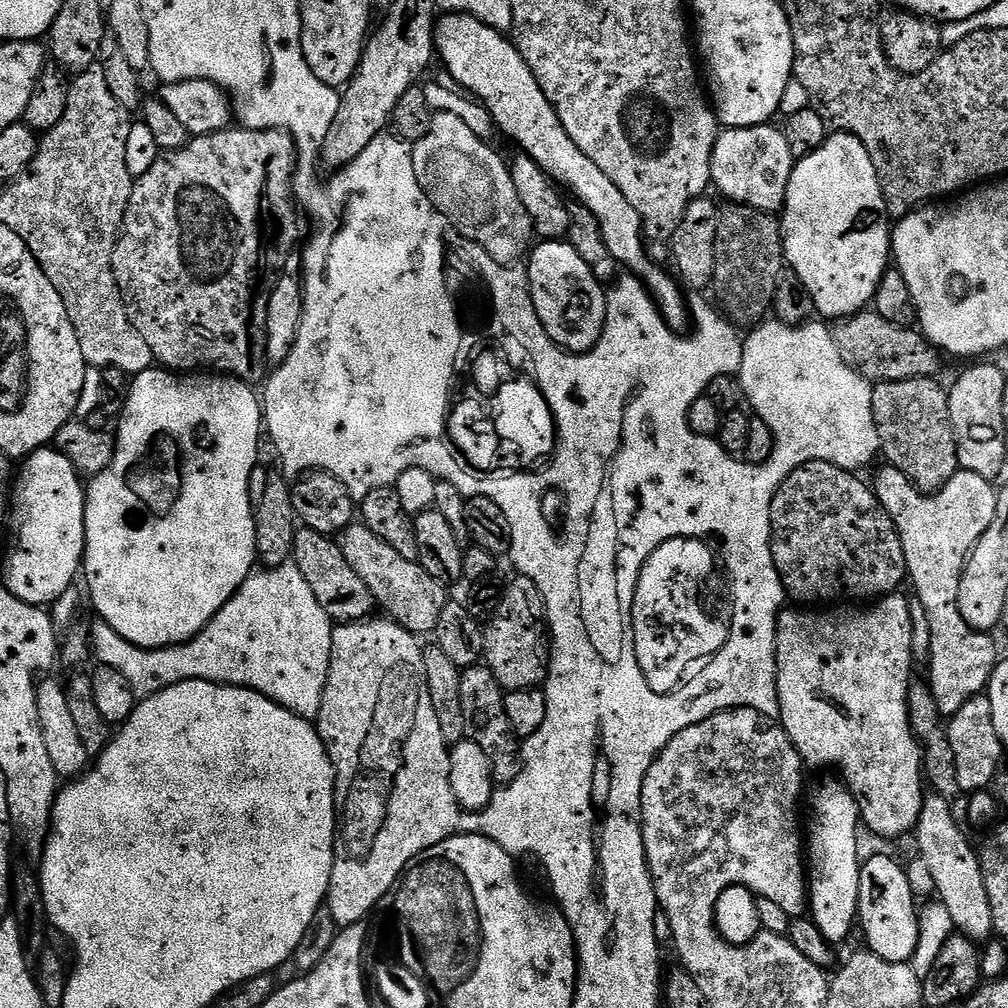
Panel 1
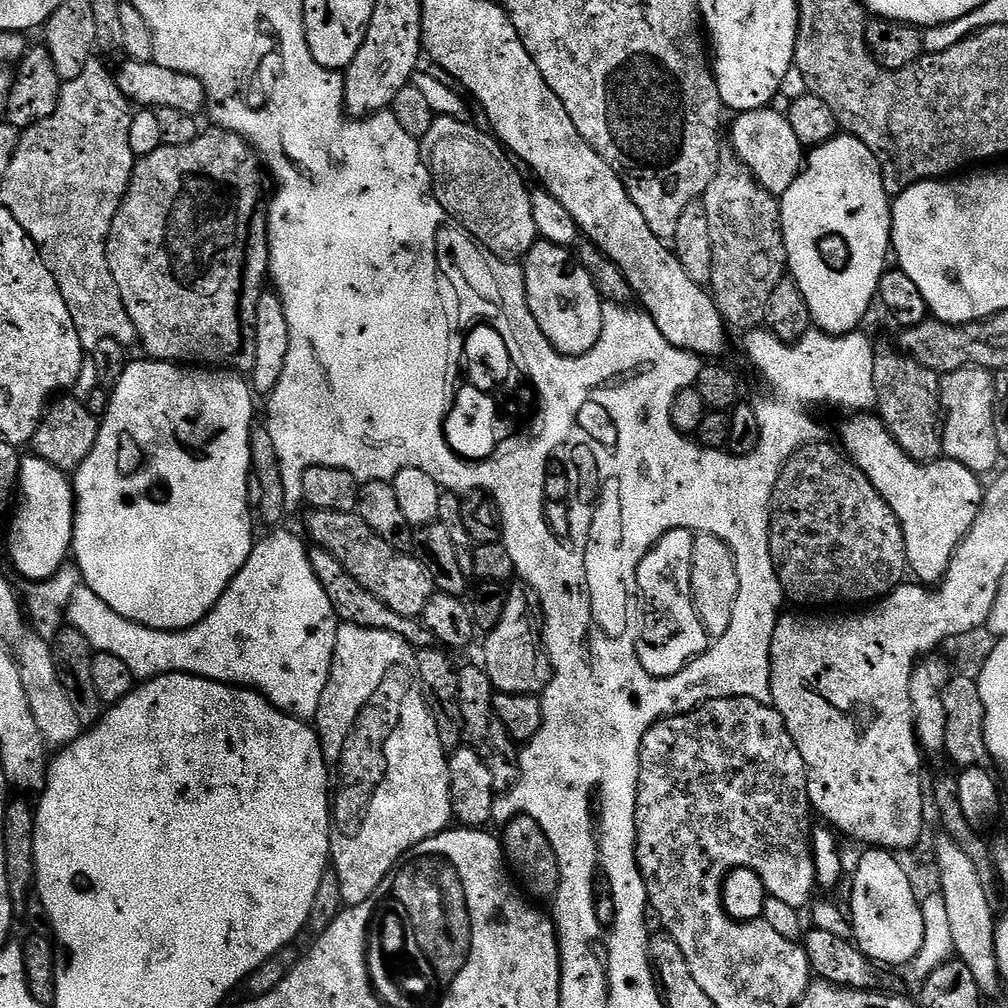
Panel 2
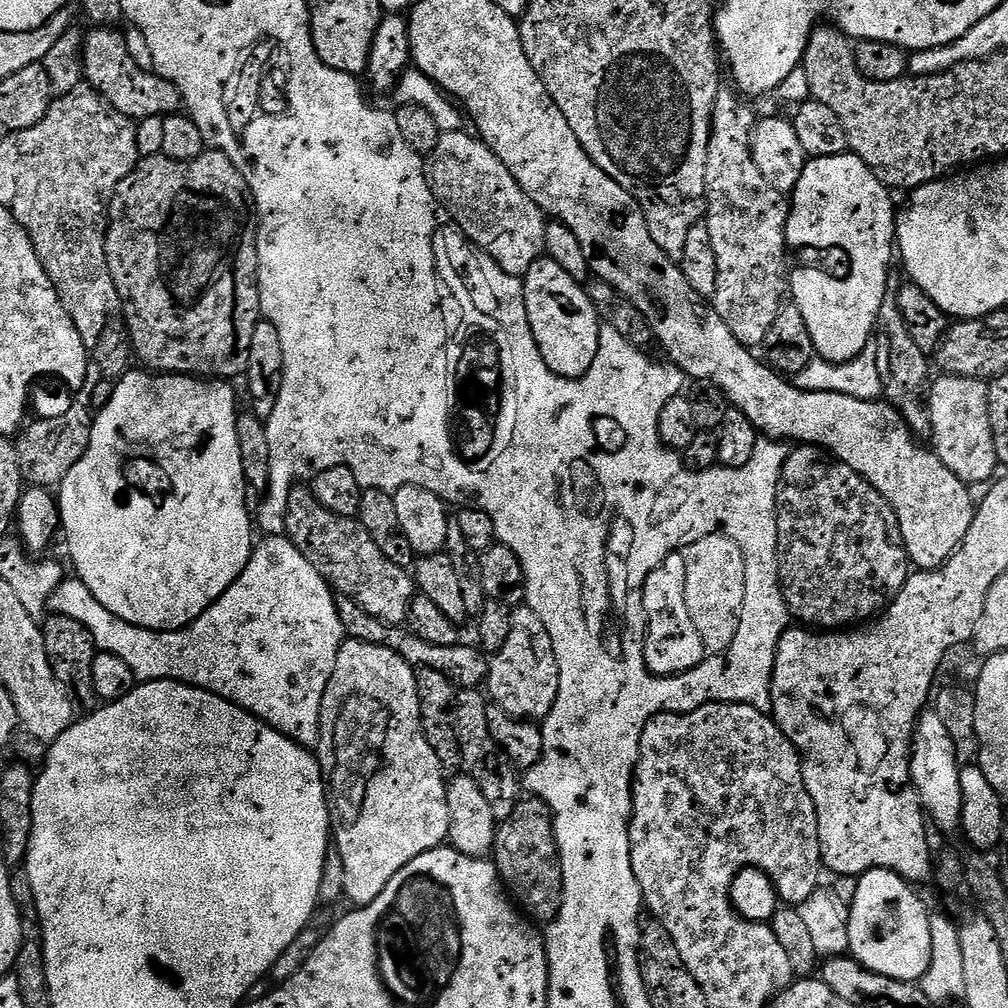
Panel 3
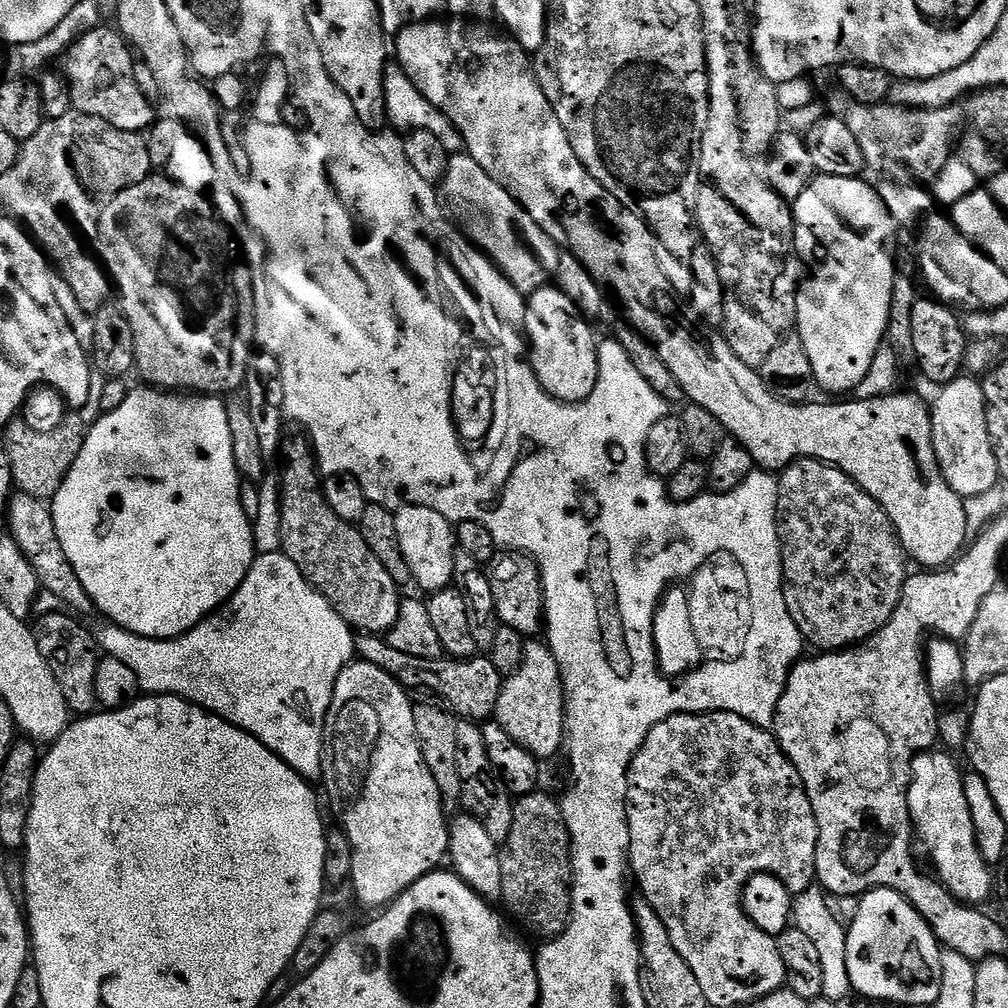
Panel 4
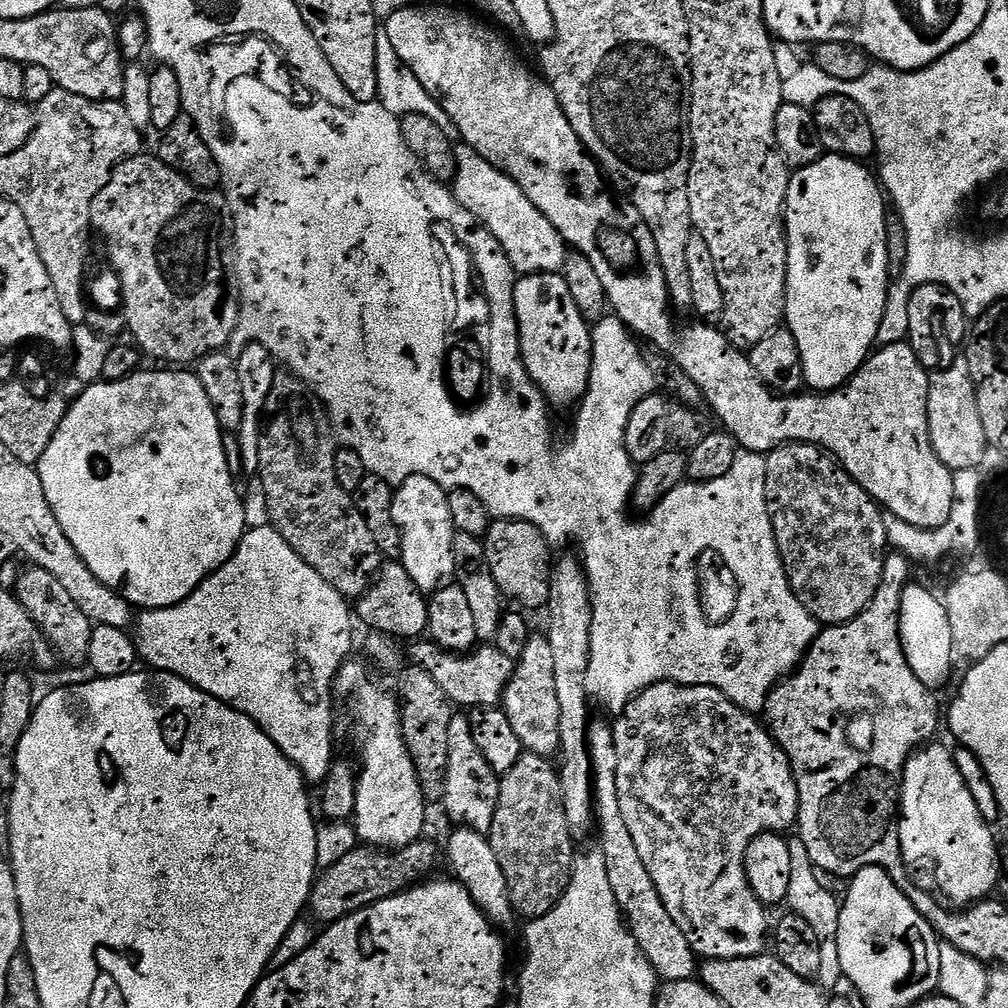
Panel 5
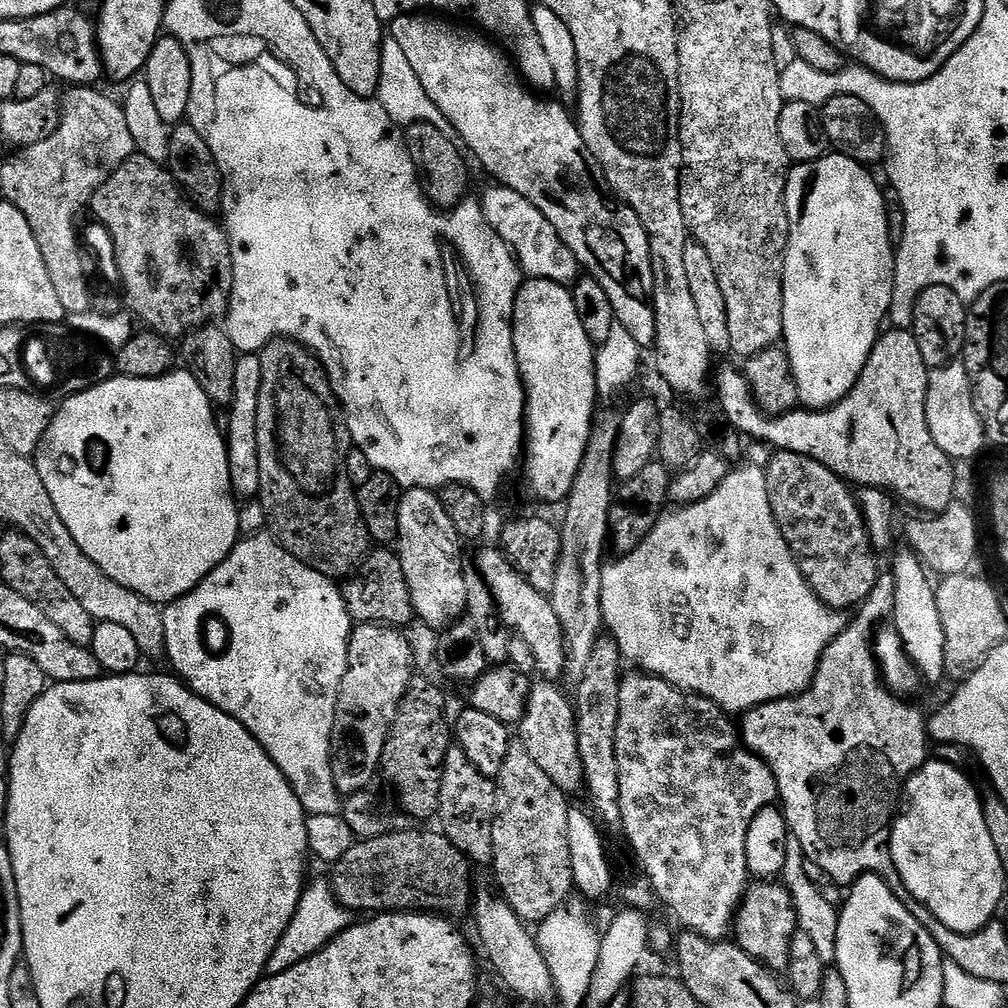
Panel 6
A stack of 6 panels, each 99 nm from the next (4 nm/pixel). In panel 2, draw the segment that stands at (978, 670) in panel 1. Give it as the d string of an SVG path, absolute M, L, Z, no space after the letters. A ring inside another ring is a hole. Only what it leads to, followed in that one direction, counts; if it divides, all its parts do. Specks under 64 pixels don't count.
M856 414L853 420L848 420L840 428L840 440L843 451L849 460L866 474L866 478L878 490L878 494L894 510L898 522L902 526L902 534L906 542L906 554L911 575L921 585L936 586L941 583L951 565L956 549L966 538L966 534L974 526L974 522L980 513L980 507L984 504L985 485L980 485L981 477L972 472L966 466L958 462L941 458L930 464L920 464L917 460L904 453L902 446L894 442L894 438L886 430L886 426L876 414Z

